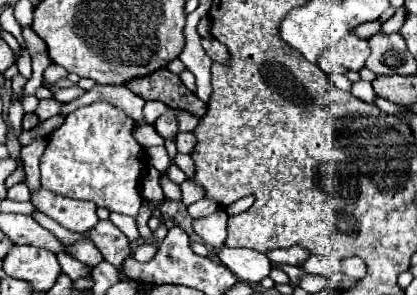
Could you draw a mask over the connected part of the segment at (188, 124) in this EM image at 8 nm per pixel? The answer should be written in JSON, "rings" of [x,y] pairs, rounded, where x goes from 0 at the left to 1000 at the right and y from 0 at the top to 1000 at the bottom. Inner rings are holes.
{"rings":[[[424,366],[424,373],[415,373],[415,380],[420,380],[420,393],[424,393],[424,414],[429,414],[429,441],[434,441],[434,447],[463,447],[463,441],[468,441],[468,427],[472,427],[472,414],[477,414],[472,393],[463,393],[458,380],[434,373],[434,366]]]}

